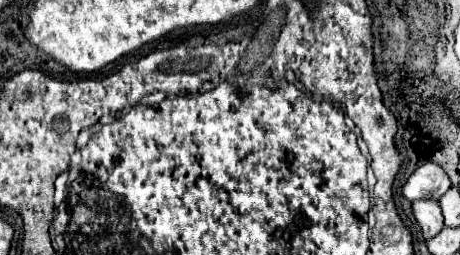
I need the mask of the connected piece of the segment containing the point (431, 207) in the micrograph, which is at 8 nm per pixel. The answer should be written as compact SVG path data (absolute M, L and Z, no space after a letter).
M432 199L414 201L412 203L412 213L414 213L416 221L420 223L420 229L422 229L424 239L430 239L444 225L444 217L442 217L442 211L440 211L440 203L438 201L432 201Z

